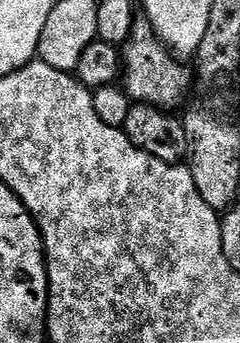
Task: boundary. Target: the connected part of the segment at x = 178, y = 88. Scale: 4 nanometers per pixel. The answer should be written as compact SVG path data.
M135 19L134 29L130 31L130 38L121 45L120 51L122 53L124 91L131 101L140 104L155 104L157 108L167 110L177 109L177 104L185 102L186 95L190 92L190 84L192 88L191 69L189 72L182 65L185 63L159 39L149 20Z

